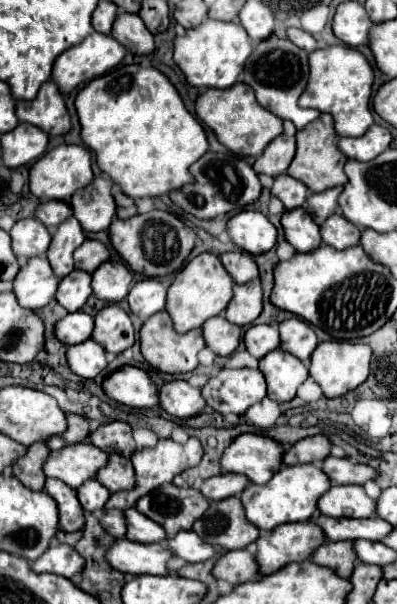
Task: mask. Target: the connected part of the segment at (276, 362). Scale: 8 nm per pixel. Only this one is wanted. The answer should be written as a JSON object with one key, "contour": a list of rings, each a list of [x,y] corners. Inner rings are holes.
{"contour":[[[279,348],[259,360],[259,370],[267,380],[267,396],[275,402],[293,400],[297,388],[309,378],[305,364]]]}

